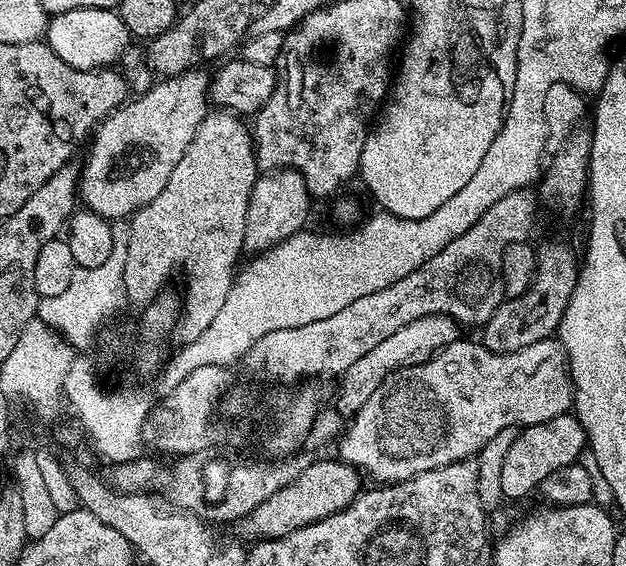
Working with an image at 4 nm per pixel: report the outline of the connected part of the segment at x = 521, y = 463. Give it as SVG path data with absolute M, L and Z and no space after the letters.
M572 412L559 415L555 419L547 419L547 423L524 426L518 432L515 443L511 443L503 462L503 495L506 499L512 499L525 497L532 489L533 492L540 490L547 475L559 471L559 467L578 464L582 460L581 452L584 454L586 449L585 432L579 419Z

